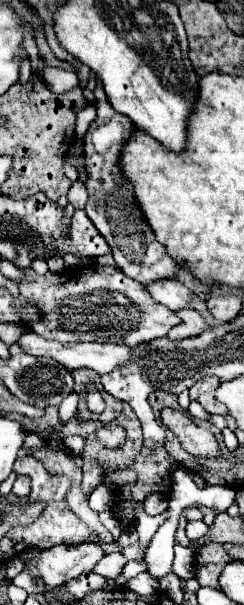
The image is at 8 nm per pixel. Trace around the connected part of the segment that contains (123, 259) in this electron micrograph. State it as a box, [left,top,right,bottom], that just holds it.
[83,76,179,284]

